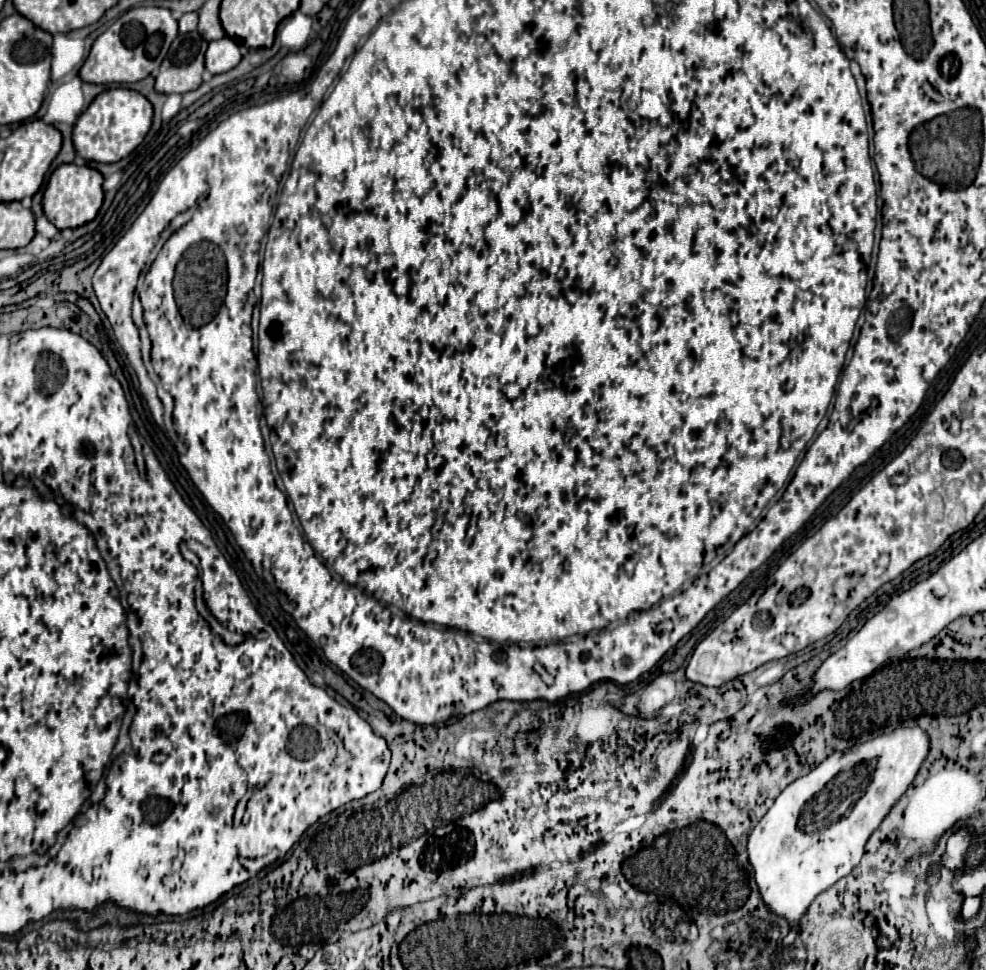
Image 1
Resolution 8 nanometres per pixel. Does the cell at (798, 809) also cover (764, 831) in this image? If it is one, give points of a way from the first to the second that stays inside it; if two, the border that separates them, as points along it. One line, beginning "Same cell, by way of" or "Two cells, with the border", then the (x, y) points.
Same cell, by way of (780, 816)

